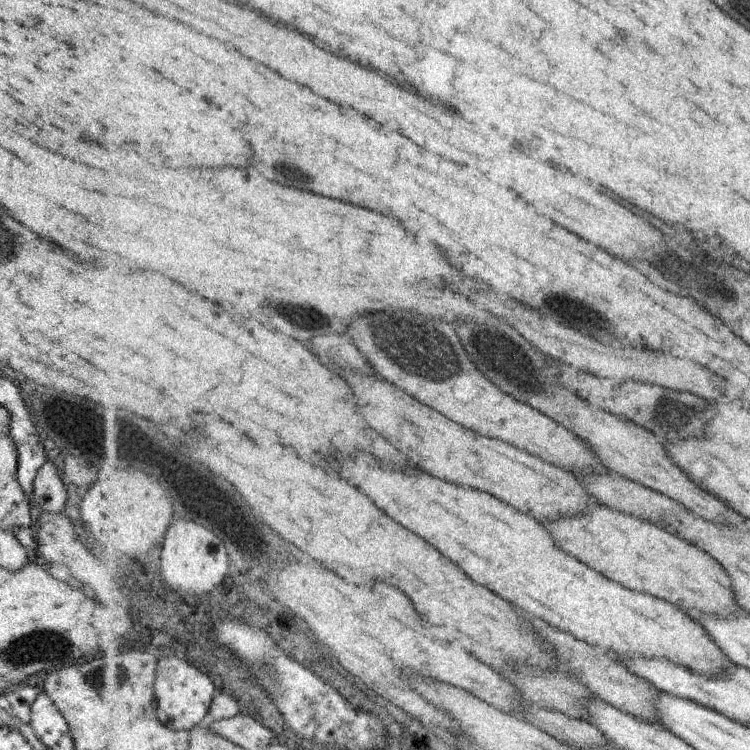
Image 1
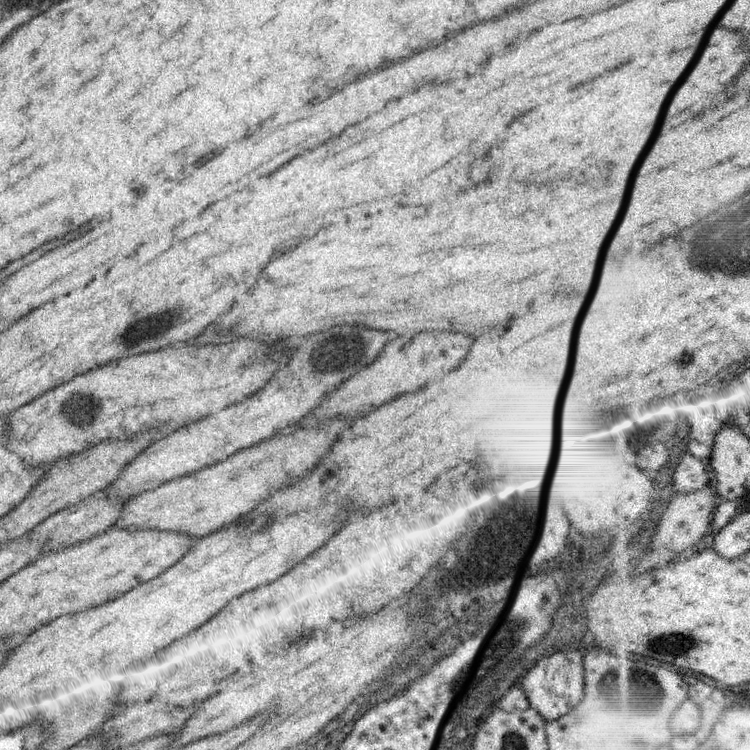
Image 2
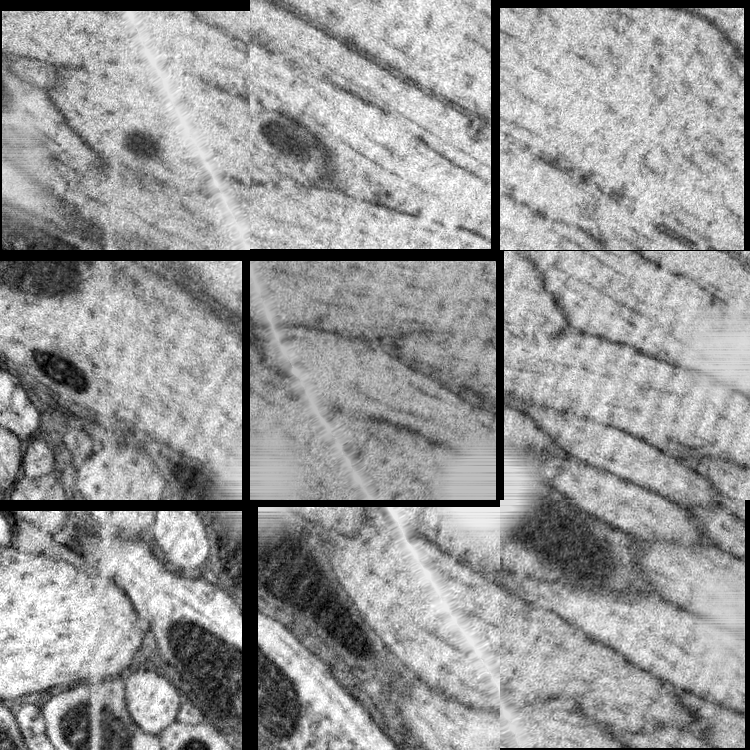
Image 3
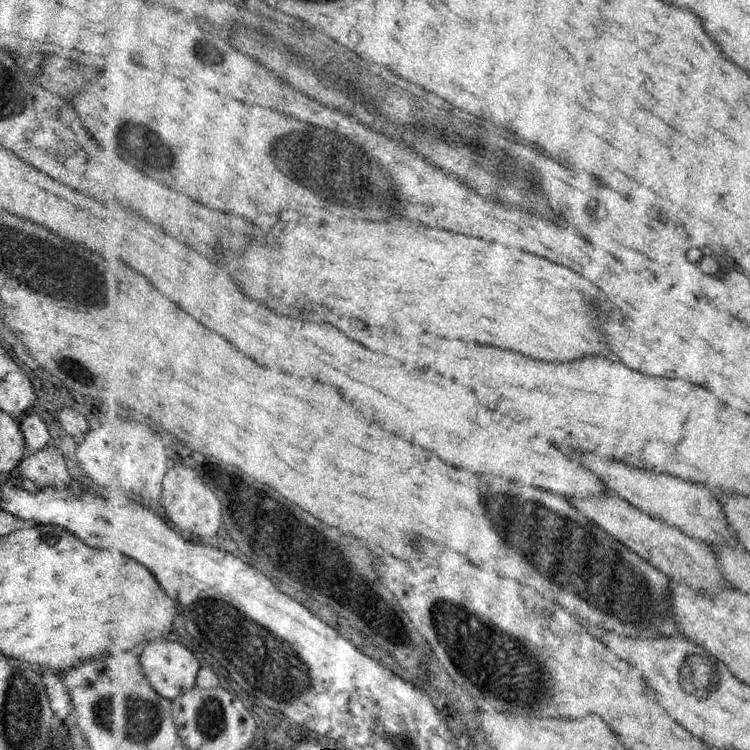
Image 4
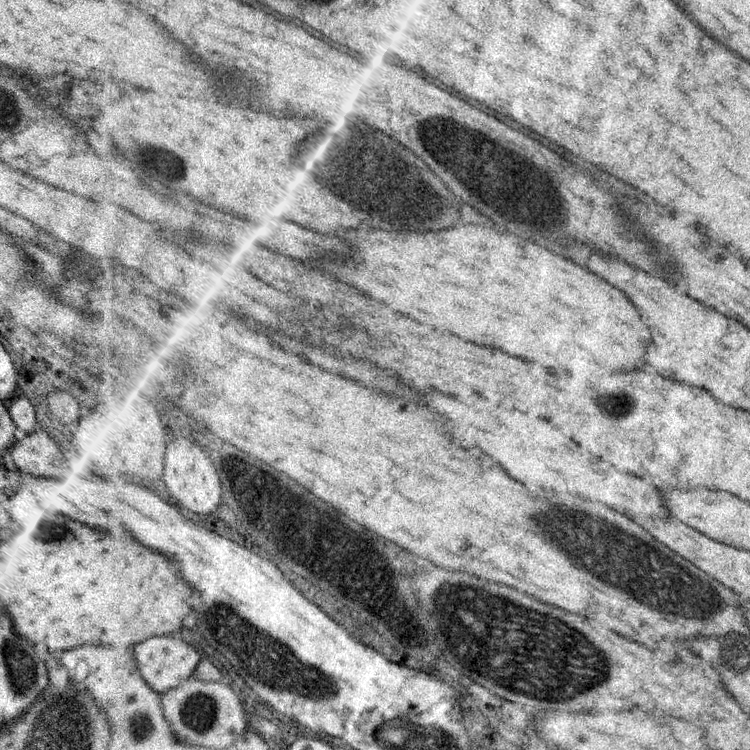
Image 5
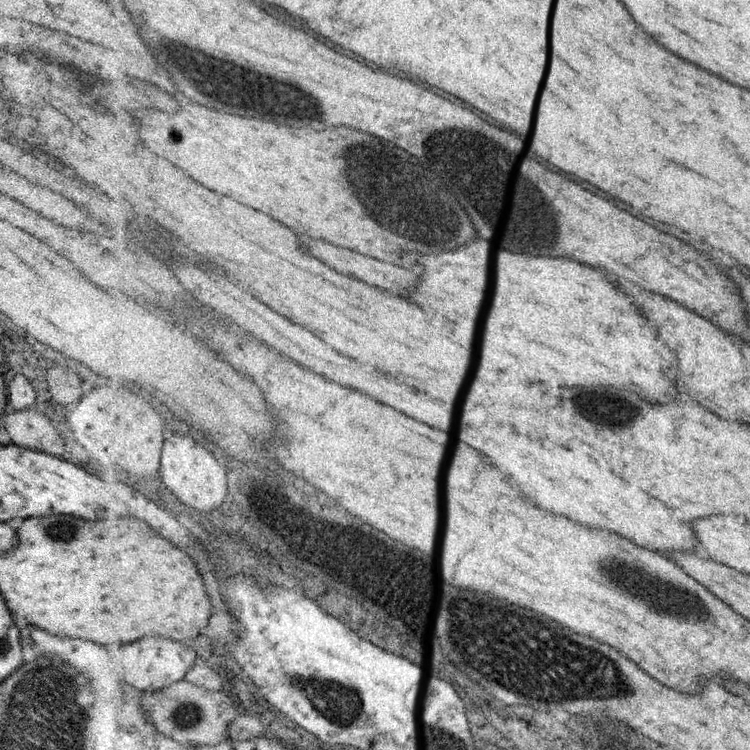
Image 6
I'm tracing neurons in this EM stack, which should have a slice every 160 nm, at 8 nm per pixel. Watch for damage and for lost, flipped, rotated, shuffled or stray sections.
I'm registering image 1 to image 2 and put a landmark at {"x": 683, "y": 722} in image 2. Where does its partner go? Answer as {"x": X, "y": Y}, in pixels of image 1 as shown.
{"x": 53, "y": 722}

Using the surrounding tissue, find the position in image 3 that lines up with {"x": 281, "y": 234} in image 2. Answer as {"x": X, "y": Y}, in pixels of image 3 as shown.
{"x": 473, "y": 227}

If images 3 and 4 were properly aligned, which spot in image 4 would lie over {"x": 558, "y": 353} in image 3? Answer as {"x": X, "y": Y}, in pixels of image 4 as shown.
{"x": 554, "y": 364}

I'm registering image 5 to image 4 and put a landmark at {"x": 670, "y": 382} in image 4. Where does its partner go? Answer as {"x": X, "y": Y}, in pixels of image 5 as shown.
{"x": 671, "y": 381}

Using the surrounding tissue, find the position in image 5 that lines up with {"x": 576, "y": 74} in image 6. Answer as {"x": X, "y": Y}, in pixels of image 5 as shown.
{"x": 599, "y": 63}

